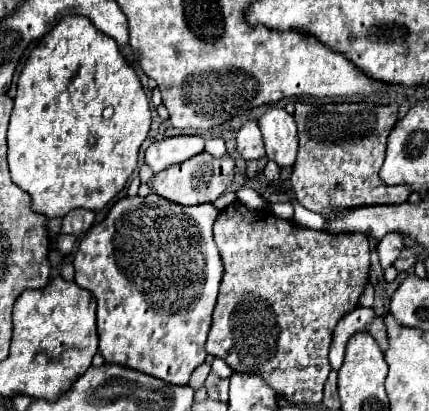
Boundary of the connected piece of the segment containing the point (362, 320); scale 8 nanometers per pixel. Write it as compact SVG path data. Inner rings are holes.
M356 307L356 309L352 309L352 313L348 313L348 315L344 315L344 319L340 319L340 323L334 329L332 343L330 343L330 353L328 353L328 361L330 361L332 369L336 369L336 371L340 369L348 339L354 333L366 331L368 325L372 323L372 319L374 319L374 311L366 309L366 307Z

